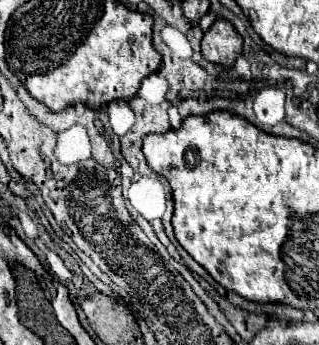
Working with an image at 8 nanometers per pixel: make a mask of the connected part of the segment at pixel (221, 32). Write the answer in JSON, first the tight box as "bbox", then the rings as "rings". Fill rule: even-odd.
{"bbox":[201,18,243,68],"rings":[[[223,18],[217,20],[201,40],[203,58],[221,68],[233,68],[233,62],[239,58],[241,48],[243,38],[237,34],[233,24]]]}

